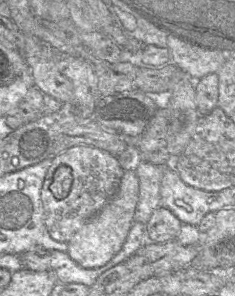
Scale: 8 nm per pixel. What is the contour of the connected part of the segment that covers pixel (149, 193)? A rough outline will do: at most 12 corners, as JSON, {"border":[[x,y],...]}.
{"border":[[137,157],[139,200],[134,222],[146,224],[162,206],[162,165]]}

